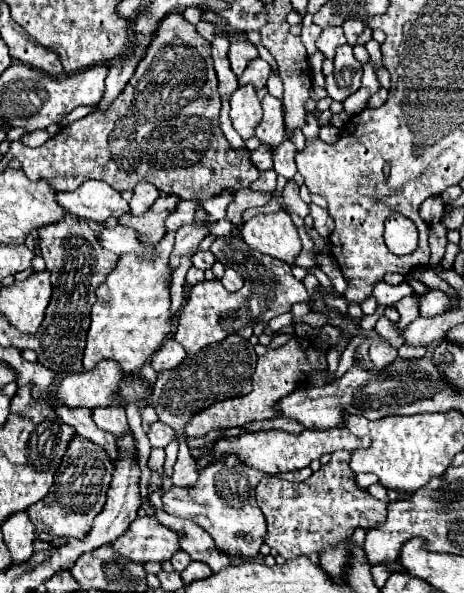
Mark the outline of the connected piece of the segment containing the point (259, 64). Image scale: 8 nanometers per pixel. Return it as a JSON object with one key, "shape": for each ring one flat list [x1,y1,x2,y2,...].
{"shape":[[255,58,247,64,245,72,239,78,239,84,253,84,257,90,261,90,265,86,269,74,271,74,271,66,265,60]]}

